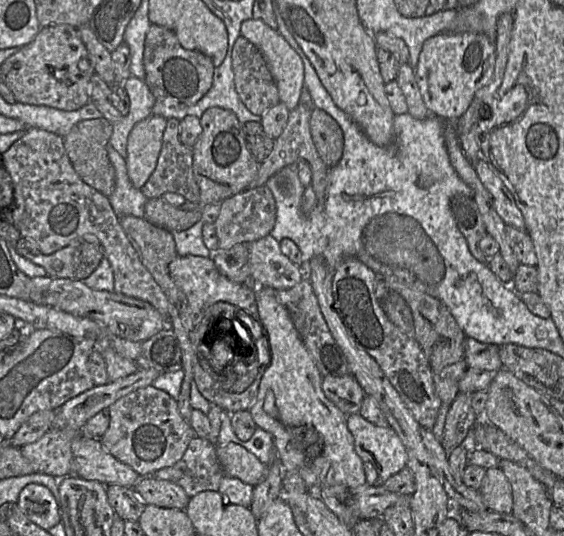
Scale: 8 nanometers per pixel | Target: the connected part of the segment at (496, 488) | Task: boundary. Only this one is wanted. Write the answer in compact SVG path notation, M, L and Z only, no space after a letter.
M487 468L478 491L488 511L505 514L512 512L513 496L511 484L500 468Z

